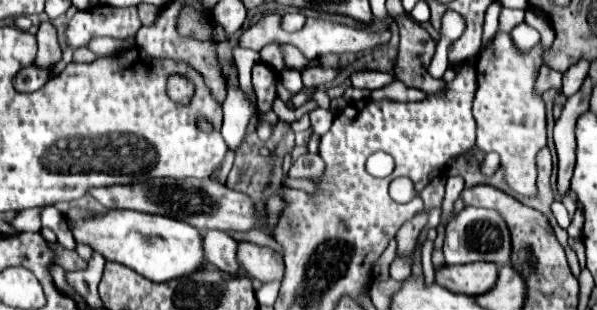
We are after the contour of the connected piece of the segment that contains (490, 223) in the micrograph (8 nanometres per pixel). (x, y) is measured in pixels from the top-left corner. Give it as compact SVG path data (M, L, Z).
M463 208L461 212L457 212L453 222L447 224L445 244L443 244L443 254L447 264L467 264L467 262L485 260L501 266L509 262L509 252L511 252L509 230L505 228L505 222L501 220L501 216L493 210Z

